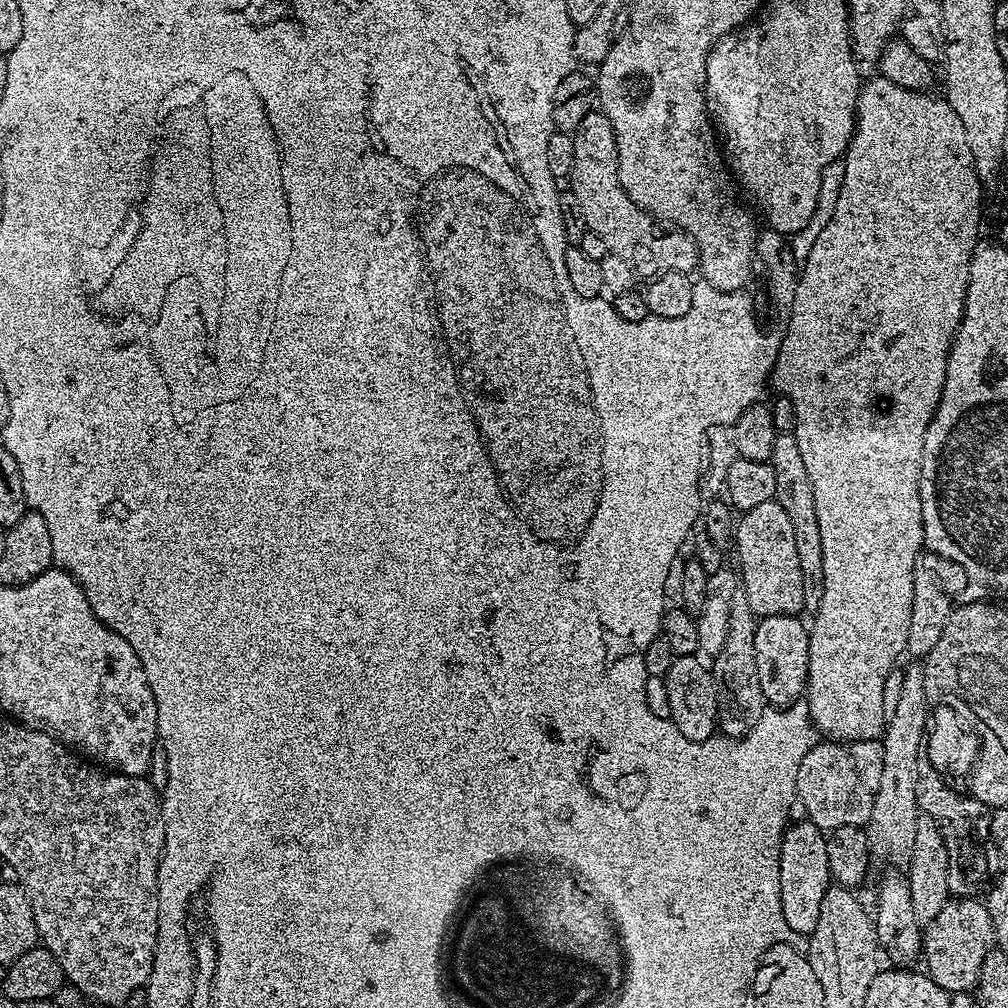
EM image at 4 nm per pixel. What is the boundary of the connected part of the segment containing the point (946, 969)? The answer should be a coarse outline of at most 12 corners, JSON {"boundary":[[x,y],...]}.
{"boundary":[[949,898],[922,930],[926,974],[971,993],[996,931],[987,903]]}

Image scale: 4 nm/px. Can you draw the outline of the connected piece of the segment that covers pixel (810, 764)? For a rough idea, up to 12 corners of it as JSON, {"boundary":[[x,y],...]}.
{"boundary":[[817,742],[795,799],[820,829],[864,826],[873,789],[847,747]]}

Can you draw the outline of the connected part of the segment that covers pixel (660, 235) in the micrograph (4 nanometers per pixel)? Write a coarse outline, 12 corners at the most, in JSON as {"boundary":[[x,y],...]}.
{"boundary":[[610,118],[574,133],[570,190],[637,277],[697,271],[694,241],[622,190]]}

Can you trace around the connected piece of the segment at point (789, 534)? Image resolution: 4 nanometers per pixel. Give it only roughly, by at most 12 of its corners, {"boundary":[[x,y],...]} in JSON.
{"boundary":[[780,503],[734,524],[750,610],[803,613],[794,529]]}

